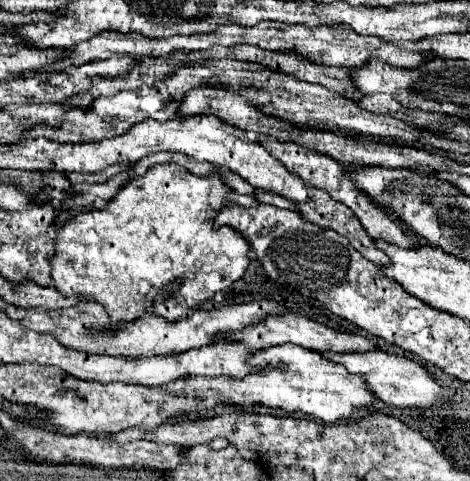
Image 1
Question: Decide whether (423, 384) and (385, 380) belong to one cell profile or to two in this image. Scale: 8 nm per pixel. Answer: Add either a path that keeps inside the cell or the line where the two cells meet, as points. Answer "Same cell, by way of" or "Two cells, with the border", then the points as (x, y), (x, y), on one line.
Same cell, by way of (403, 383)

